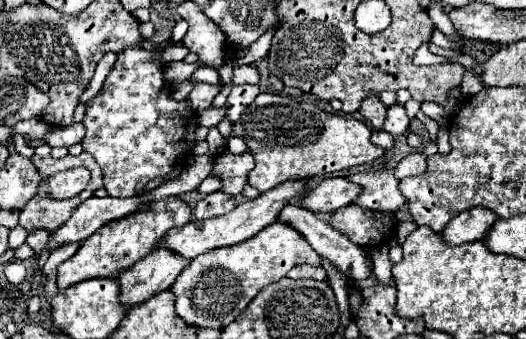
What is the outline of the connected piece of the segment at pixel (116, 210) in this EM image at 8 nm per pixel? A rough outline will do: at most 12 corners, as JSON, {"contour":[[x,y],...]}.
{"contour":[[88,198],[56,232],[40,254],[40,268],[56,244],[82,242],[106,222],[124,218],[148,202]]}

